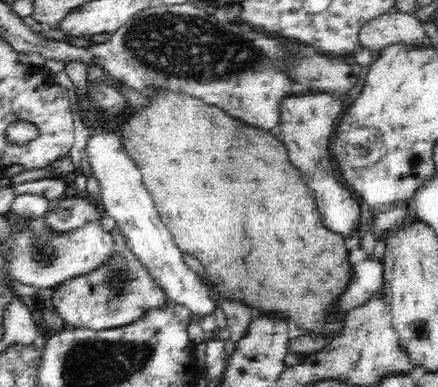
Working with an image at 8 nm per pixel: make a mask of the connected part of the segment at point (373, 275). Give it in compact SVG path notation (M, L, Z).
M375 256L366 257L365 260L352 265L352 276L349 279L349 288L341 294L341 300L337 300L337 308L341 313L349 313L370 300L384 284L383 261Z

